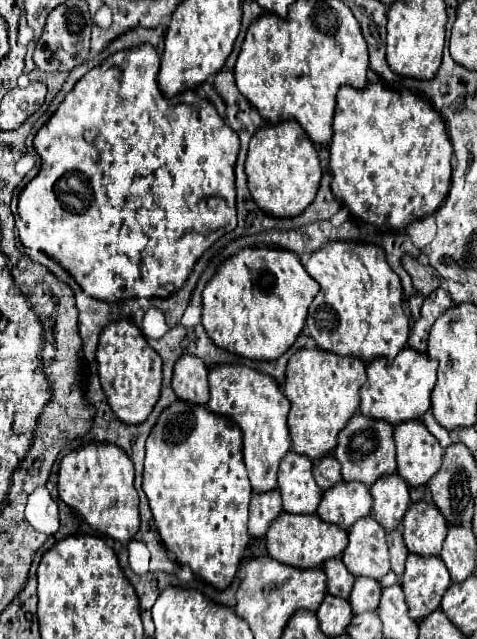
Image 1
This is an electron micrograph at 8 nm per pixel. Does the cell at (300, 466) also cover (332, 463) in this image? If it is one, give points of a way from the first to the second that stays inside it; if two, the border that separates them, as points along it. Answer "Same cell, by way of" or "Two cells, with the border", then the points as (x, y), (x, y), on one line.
Two cells, with the border (314, 462), (314, 480), (317, 482), (318, 488), (322, 489), (322, 492)

